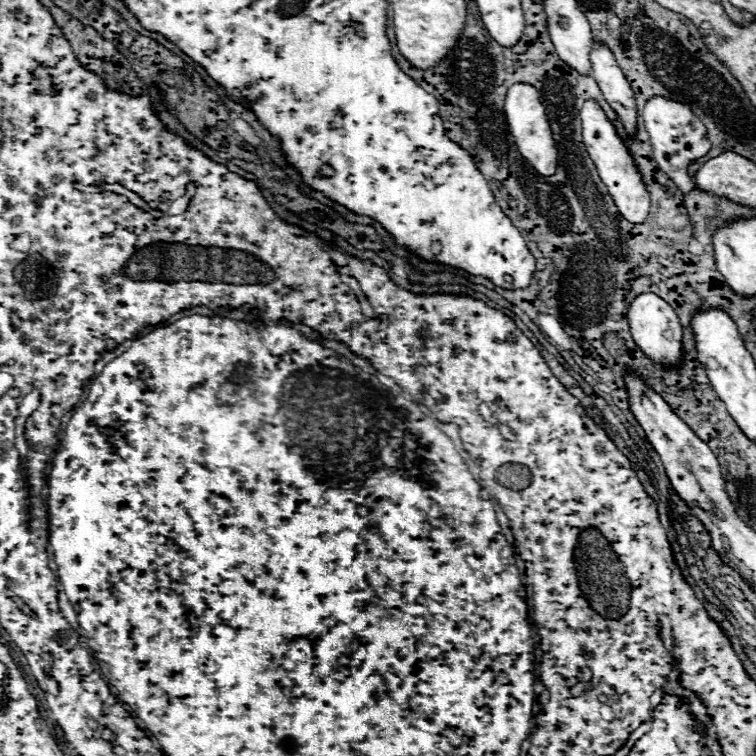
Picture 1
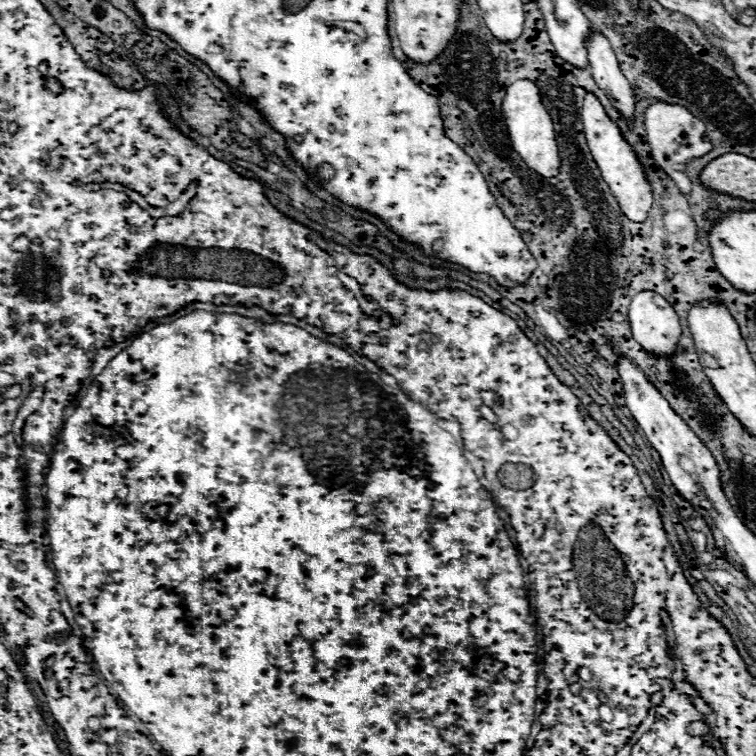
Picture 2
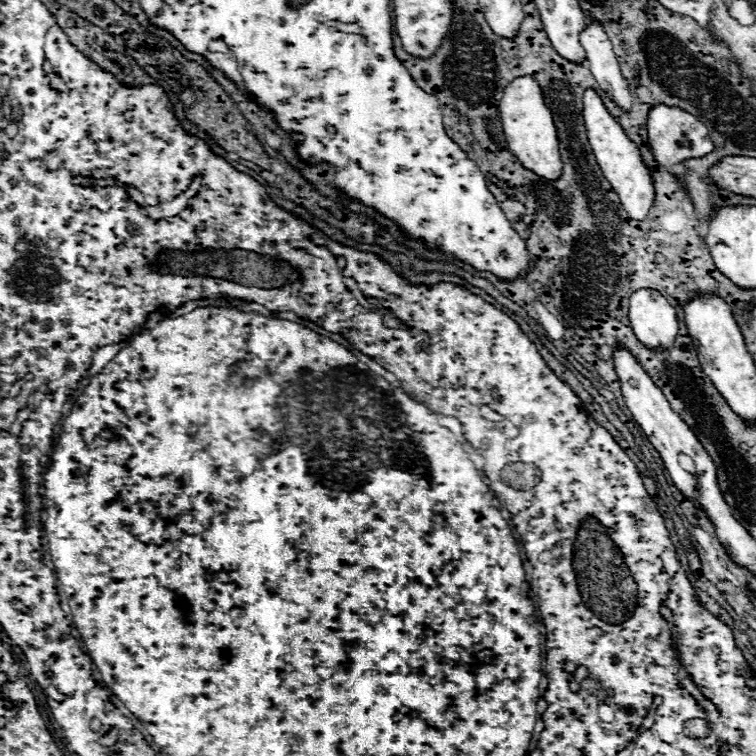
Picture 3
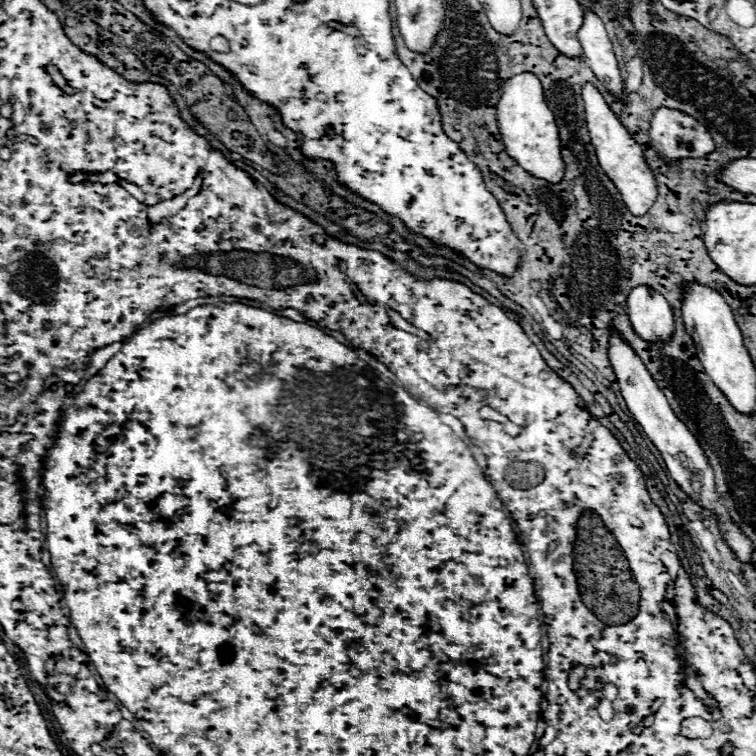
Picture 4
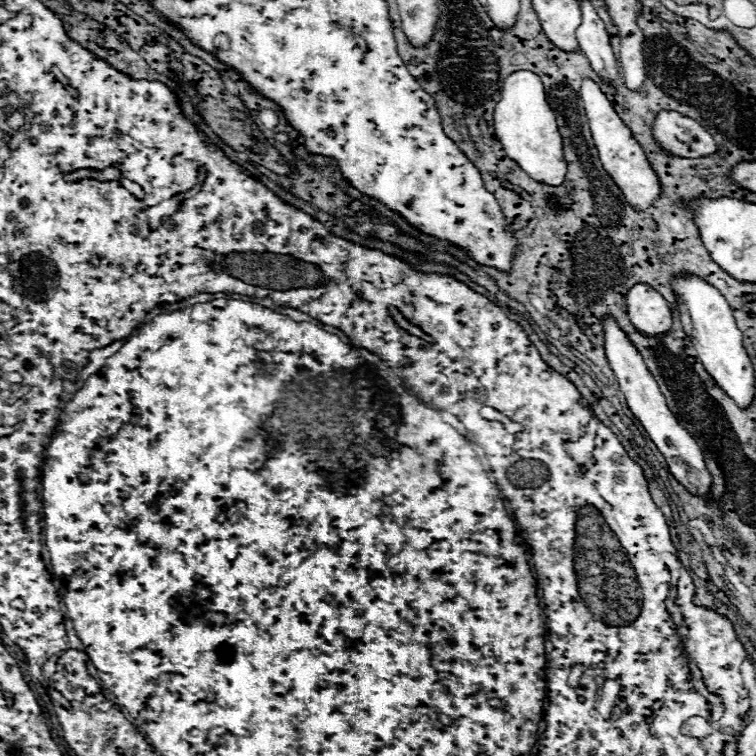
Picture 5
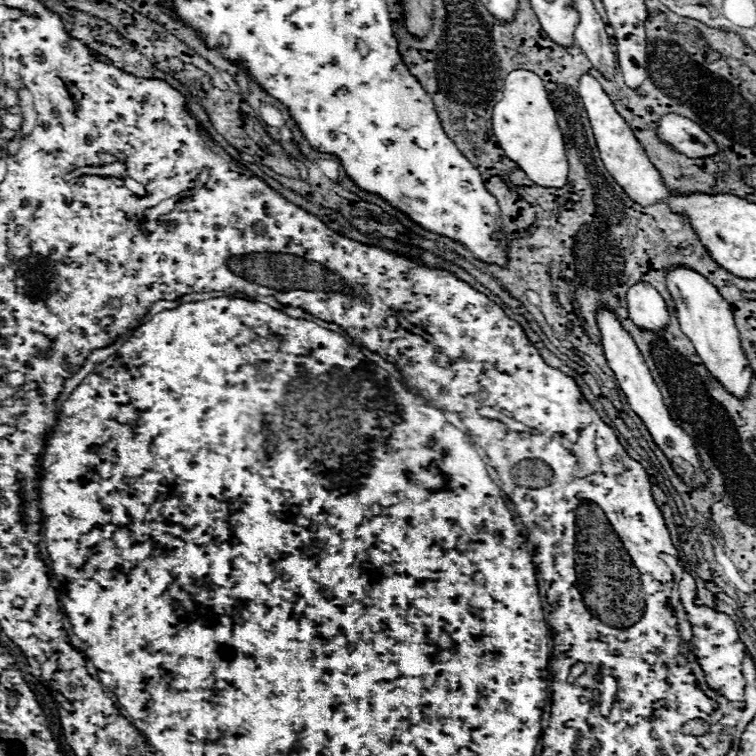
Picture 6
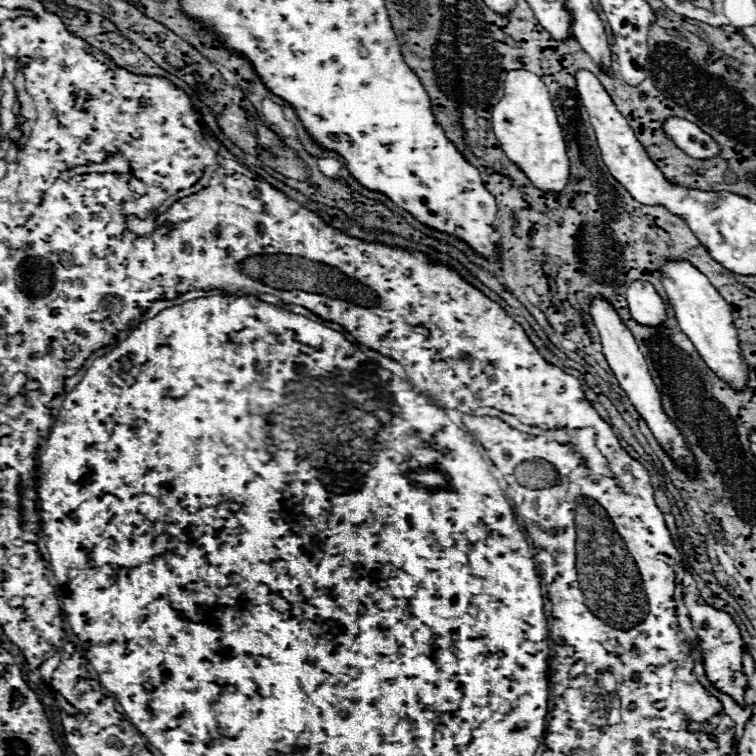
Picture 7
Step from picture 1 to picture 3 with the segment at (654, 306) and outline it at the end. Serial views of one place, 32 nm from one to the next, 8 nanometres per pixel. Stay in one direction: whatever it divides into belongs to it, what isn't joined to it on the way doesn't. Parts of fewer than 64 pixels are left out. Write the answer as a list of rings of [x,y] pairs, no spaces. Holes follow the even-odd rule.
[[[636,290],[630,296],[628,320],[638,342],[646,348],[672,348],[678,336],[678,316],[664,296],[656,290]]]

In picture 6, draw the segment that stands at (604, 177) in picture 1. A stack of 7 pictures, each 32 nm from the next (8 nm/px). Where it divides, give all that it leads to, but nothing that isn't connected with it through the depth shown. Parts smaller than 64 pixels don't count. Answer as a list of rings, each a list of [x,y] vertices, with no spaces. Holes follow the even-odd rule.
[[[588,74],[582,76],[580,78],[580,86],[578,86],[578,94],[580,94],[582,102],[584,102],[586,112],[588,112],[588,120],[590,120],[594,138],[596,138],[596,146],[600,150],[600,158],[602,158],[606,170],[610,172],[610,176],[614,176],[614,180],[618,180],[618,184],[622,186],[626,196],[630,196],[630,200],[634,200],[640,206],[650,206],[650,204],[656,204],[658,200],[668,198],[668,192],[666,192],[666,188],[662,184],[662,178],[660,178],[658,170],[648,160],[644,148],[634,138],[630,126],[616,112],[612,100],[602,90],[598,80],[594,80]]]

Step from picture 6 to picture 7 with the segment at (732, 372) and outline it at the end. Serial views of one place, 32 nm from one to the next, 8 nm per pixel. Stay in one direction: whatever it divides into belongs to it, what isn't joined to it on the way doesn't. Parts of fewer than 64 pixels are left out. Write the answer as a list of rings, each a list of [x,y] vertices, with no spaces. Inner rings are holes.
[[[666,262],[662,266],[662,272],[664,272],[664,290],[672,302],[680,330],[692,340],[694,348],[698,348],[698,354],[702,356],[706,366],[720,380],[726,380],[730,388],[742,392],[748,384],[748,368],[740,354],[738,332],[730,316],[730,306],[718,294],[718,290],[708,282],[708,278],[702,272],[698,272],[692,264]]]

